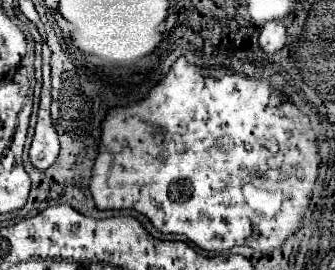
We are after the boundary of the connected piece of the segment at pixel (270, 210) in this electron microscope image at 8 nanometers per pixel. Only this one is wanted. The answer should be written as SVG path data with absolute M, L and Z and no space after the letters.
M179 57L171 71L165 75L165 79L151 89L149 97L129 105L125 109L111 109L109 115L103 121L103 135L101 135L101 149L95 159L93 177L89 183L93 201L97 209L135 209L149 217L149 221L161 231L161 233L181 233L191 243L205 251L227 251L235 245L251 245L255 241L255 251L271 253L277 249L299 225L305 215L305 209L311 199L313 183L317 177L319 167L319 153L315 145L315 133L309 127L309 117L301 113L293 103L283 99L277 91L269 87L267 81L253 81L239 73L229 73L222 69L193 67L187 63L187 59Z

